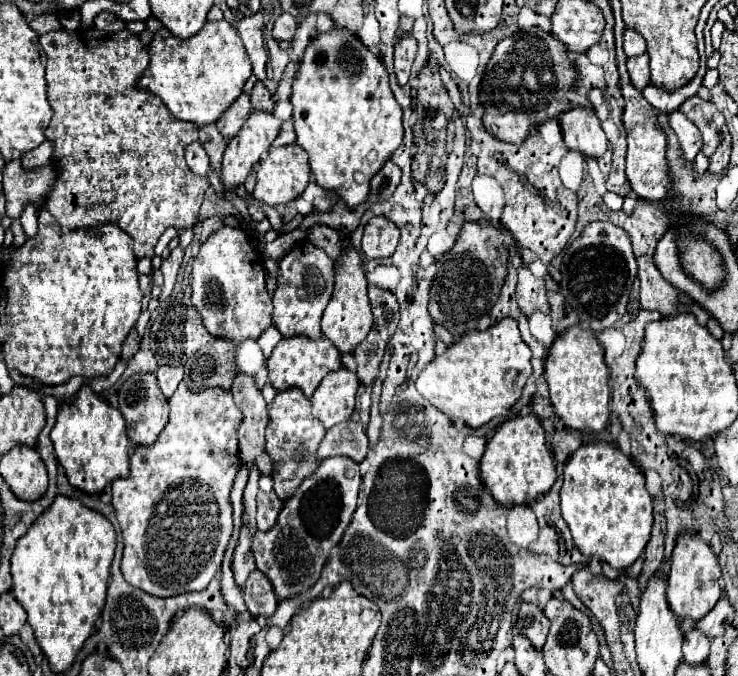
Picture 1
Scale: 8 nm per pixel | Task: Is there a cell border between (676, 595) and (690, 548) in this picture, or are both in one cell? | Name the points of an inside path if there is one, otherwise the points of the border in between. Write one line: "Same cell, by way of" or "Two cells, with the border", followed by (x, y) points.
Same cell, by way of (688, 567)

